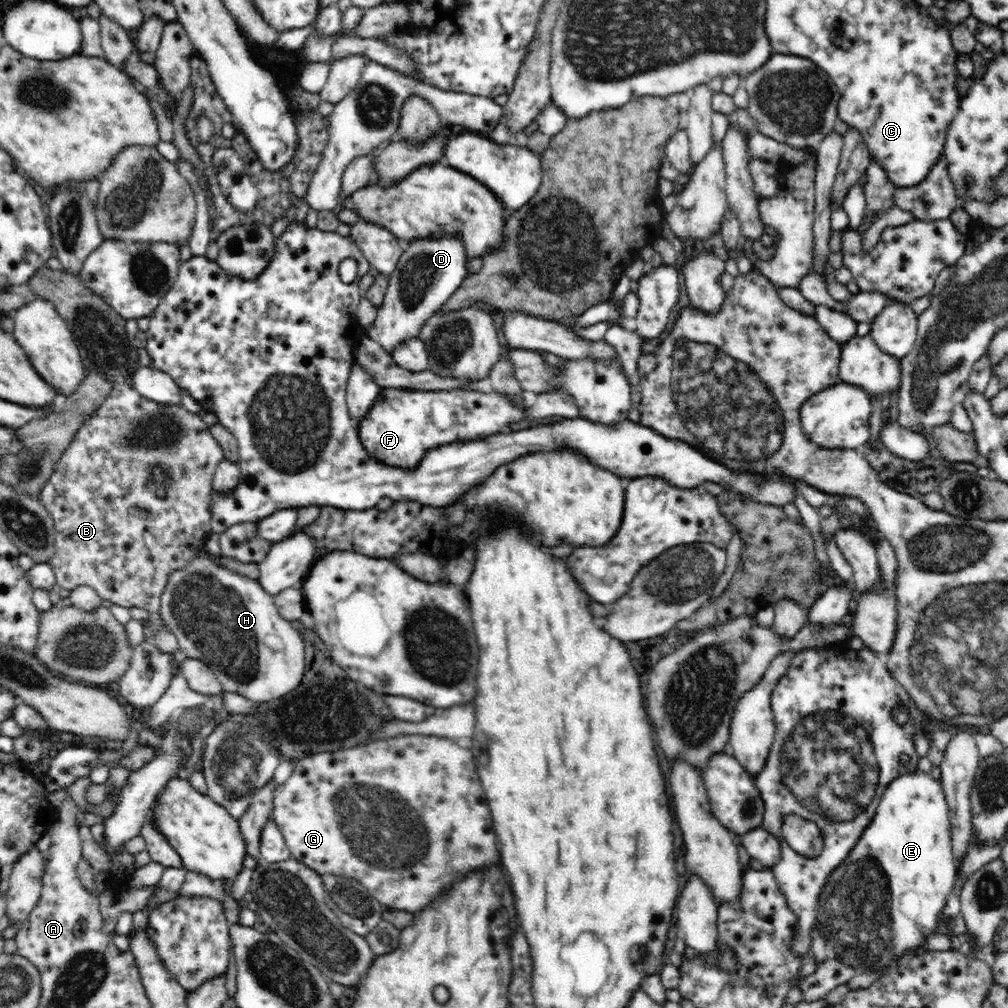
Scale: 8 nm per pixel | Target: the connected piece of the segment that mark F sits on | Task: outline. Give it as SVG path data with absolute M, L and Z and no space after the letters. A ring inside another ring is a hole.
M400 388L382 389L374 406L360 420L357 432L365 450L380 463L396 466L403 470L414 470L426 454L433 448L453 442L473 441L489 437L506 430L507 425L526 419L527 410L519 408L506 395L484 394L469 389L452 391L401 390Z

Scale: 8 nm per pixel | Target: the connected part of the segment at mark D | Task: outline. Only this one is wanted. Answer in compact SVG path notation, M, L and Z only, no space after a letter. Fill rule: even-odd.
M456 233L436 239L414 239L405 243L396 268L389 276L389 283L382 304L377 308L376 318L368 328L362 328L362 335L382 345L391 354L393 348L410 337L418 337L420 329L430 323L430 319L440 314L441 306L448 298L452 297L455 290L467 277L468 259L466 259L466 247Z

